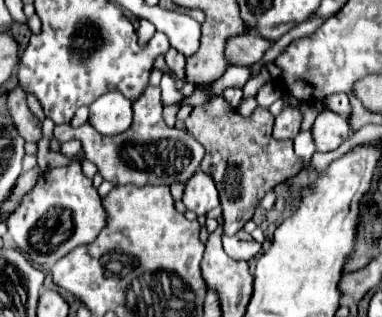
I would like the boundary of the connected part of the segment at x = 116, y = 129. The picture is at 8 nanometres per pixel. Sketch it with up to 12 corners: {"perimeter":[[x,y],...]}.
{"perimeter":[[106,93],[90,105],[90,125],[118,135],[132,123],[132,101]]}

